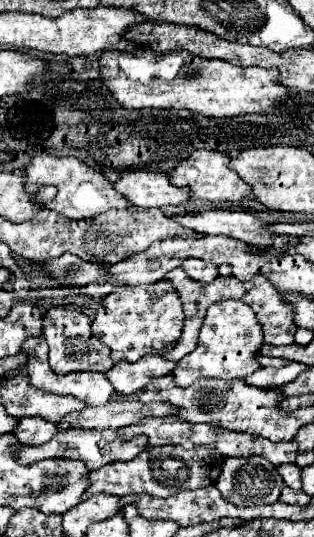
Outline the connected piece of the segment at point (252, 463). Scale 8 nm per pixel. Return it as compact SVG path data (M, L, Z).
M228 457L216 479L218 491L236 505L276 503L284 487L276 467L266 459Z

